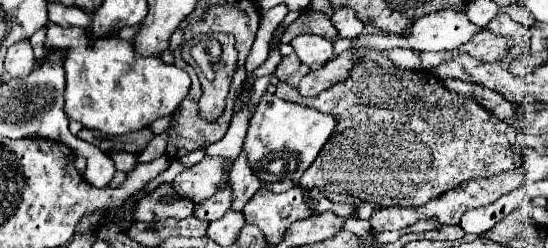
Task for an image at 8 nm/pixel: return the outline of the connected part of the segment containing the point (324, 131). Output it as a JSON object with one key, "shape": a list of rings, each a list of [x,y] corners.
{"shape":[[[265,93],[261,97],[261,103],[257,105],[257,113],[251,119],[243,143],[243,153],[247,155],[247,163],[251,163],[251,169],[255,171],[261,185],[283,179],[297,181],[305,173],[305,169],[315,161],[317,153],[331,137],[335,125],[337,121],[333,115],[325,115],[311,107],[301,107],[283,101],[271,93]]]}

